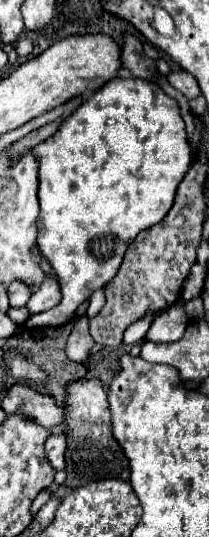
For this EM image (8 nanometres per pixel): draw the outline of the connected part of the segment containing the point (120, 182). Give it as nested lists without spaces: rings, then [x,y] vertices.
[[[115,77],[89,95],[65,121],[57,133],[31,149],[39,161],[39,217],[37,245],[51,263],[61,285],[63,299],[57,307],[31,315],[27,329],[59,327],[75,317],[77,307],[91,297],[95,289],[105,287],[117,275],[125,249],[145,229],[157,225],[171,209],[175,191],[191,165],[191,147],[179,105],[173,97],[147,79]]]

